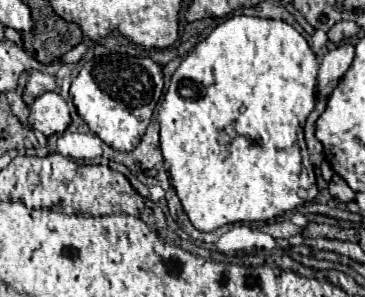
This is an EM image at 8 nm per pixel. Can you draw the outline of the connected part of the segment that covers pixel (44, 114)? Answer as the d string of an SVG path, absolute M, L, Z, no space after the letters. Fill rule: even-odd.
M46 92L34 100L30 106L30 118L34 130L42 132L46 138L62 134L72 122L66 100L56 92Z

